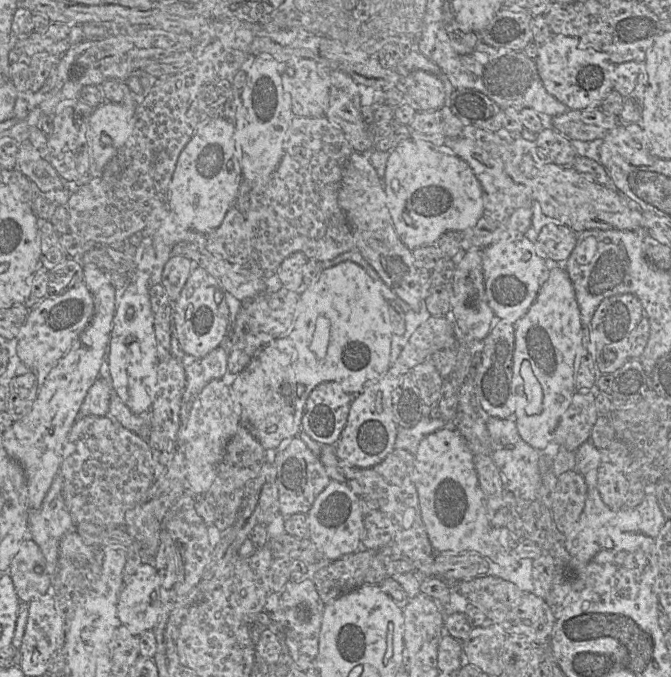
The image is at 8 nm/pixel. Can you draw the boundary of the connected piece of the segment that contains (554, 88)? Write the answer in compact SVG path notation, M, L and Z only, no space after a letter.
M553 34L540 45L535 62L545 89L568 109L599 108L603 99L614 89L616 64L578 37Z

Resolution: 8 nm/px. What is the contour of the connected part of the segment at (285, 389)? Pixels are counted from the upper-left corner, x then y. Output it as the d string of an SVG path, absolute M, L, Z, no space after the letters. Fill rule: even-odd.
M344 261L332 266L331 268L323 269L319 275L308 285L306 290L300 295L297 305L297 312L289 329L283 335L262 347L248 364L248 366L233 378L233 382L231 384L231 396L236 406L236 412L239 416L240 424L248 427L266 450L281 450L284 448L283 445L288 444L290 440L297 437L302 430L302 418L305 410L305 404L309 394L317 385L323 382L336 382L340 384L342 389L348 394L361 393L363 389L367 389L365 388L366 382L377 381L388 371L390 368L392 336L393 331L390 320L390 305L382 295L377 283L361 266L352 261ZM319 316L325 316L328 318L331 325L327 352L321 359L318 359L310 349L310 344L316 326L316 320Z

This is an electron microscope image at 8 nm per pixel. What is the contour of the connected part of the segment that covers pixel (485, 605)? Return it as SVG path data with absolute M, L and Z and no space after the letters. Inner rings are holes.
M489 574L458 581L455 587L461 595L486 615L490 624L496 624L507 634L524 634L534 645L549 647L557 619L556 612L543 598Z

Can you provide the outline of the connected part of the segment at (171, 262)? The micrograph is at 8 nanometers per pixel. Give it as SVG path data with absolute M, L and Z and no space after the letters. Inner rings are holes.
M171 256L164 266L161 284L172 303L175 303L190 273L199 265L185 256Z

